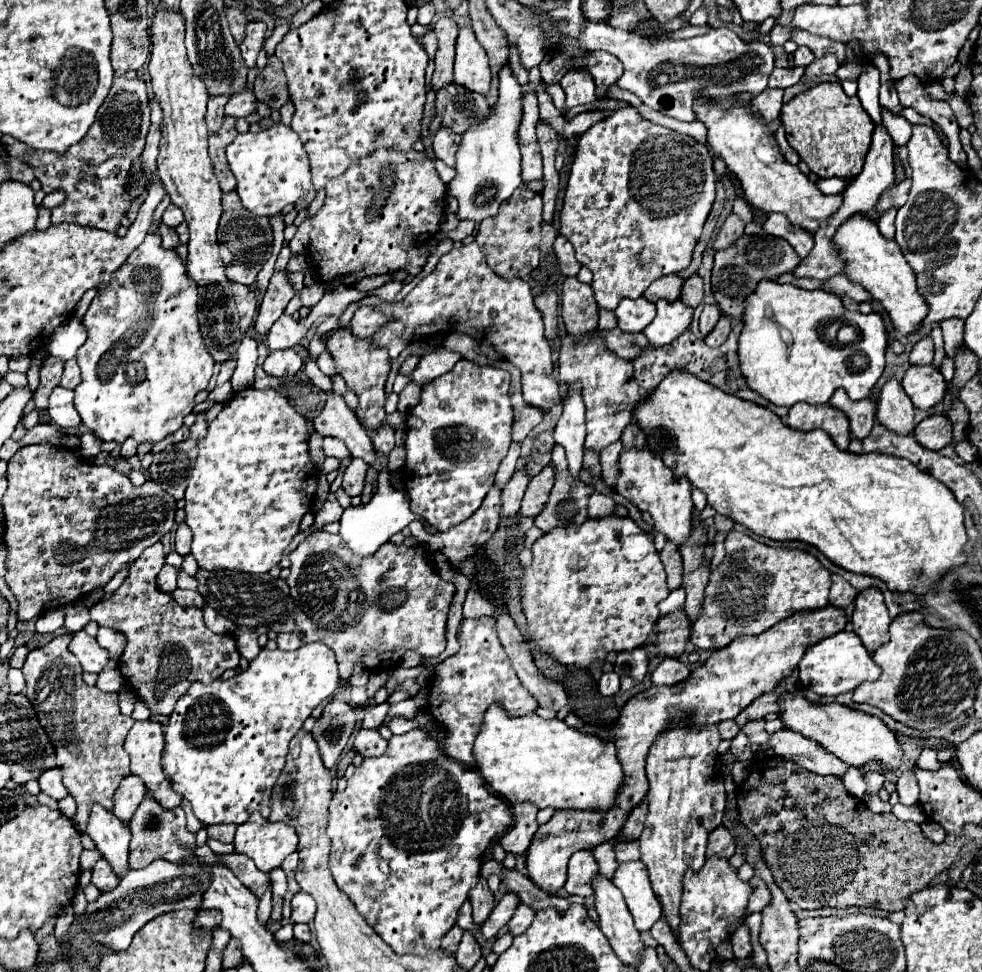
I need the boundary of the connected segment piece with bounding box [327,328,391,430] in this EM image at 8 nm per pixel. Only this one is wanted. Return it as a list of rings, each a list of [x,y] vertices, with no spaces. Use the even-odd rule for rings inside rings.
[[[349,328],[335,330],[327,340],[327,350],[333,356],[337,372],[347,382],[347,388],[353,390],[359,398],[359,406],[355,410],[361,426],[367,430],[377,430],[387,418],[383,402],[385,402],[385,380],[389,374],[389,354],[383,348],[371,348],[369,340],[359,340],[351,334]]]

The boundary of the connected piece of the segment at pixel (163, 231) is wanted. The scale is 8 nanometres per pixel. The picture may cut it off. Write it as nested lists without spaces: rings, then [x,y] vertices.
[[[161,224],[161,226],[159,226],[159,234],[161,234],[163,246],[165,246],[167,250],[175,250],[175,248],[179,246],[179,236],[177,236],[177,232],[175,232],[173,228]]]

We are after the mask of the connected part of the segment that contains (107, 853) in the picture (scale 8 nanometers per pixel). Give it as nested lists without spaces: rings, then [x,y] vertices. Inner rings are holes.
[[[93,804],[93,808],[89,808],[89,820],[83,834],[87,834],[95,842],[97,850],[105,860],[109,860],[117,874],[123,874],[127,870],[131,840],[129,826],[117,820],[109,810],[101,808],[101,804]]]

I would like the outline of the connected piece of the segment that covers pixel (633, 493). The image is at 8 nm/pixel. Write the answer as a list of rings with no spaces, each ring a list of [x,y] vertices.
[[[625,450],[619,456],[621,478],[617,482],[617,492],[633,502],[641,512],[649,512],[653,518],[653,526],[661,532],[669,542],[683,544],[689,540],[689,532],[693,530],[695,506],[691,502],[691,484],[681,478],[673,480],[673,472],[665,468],[663,460],[657,458],[651,450]]]

